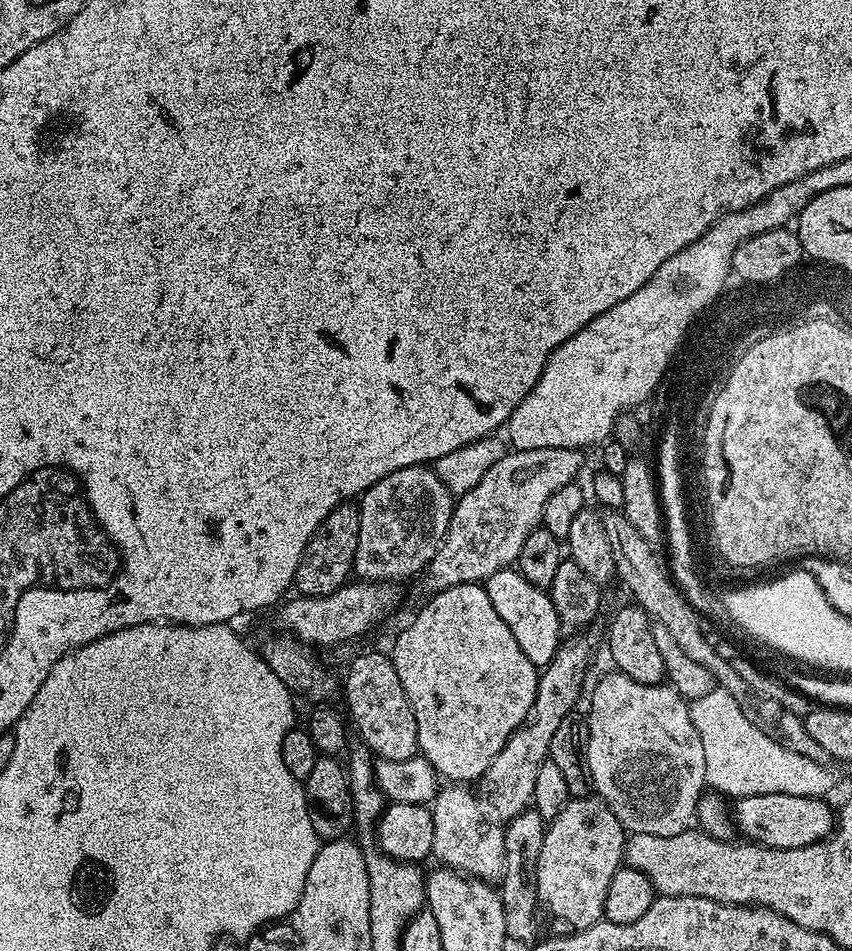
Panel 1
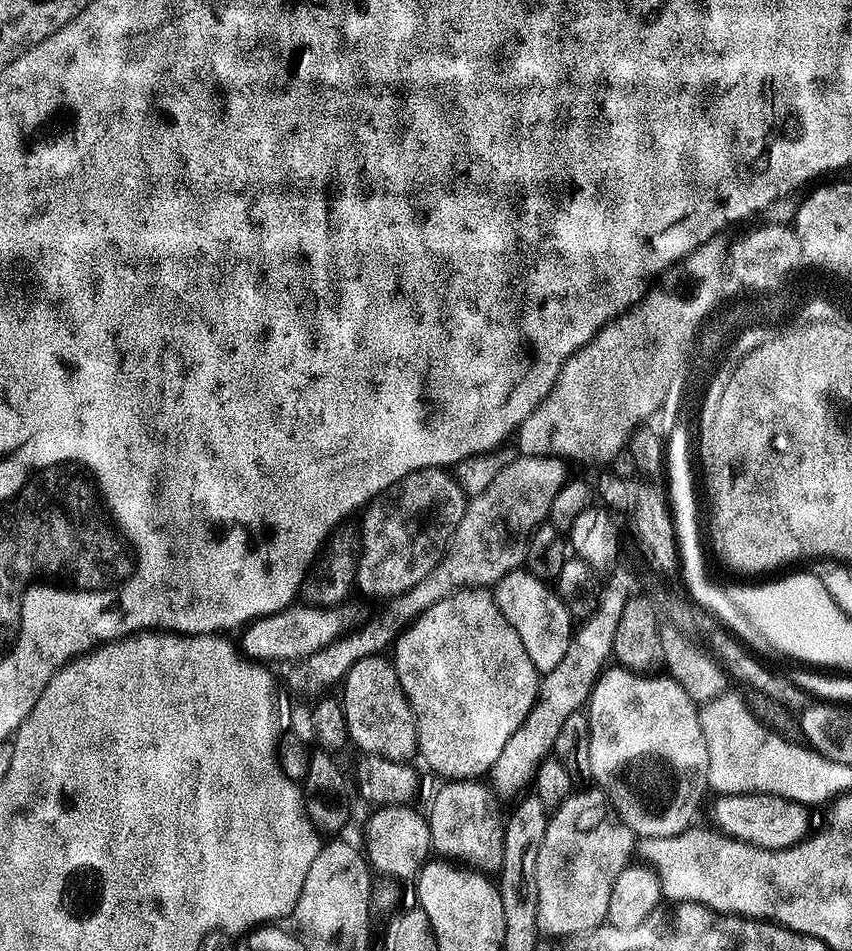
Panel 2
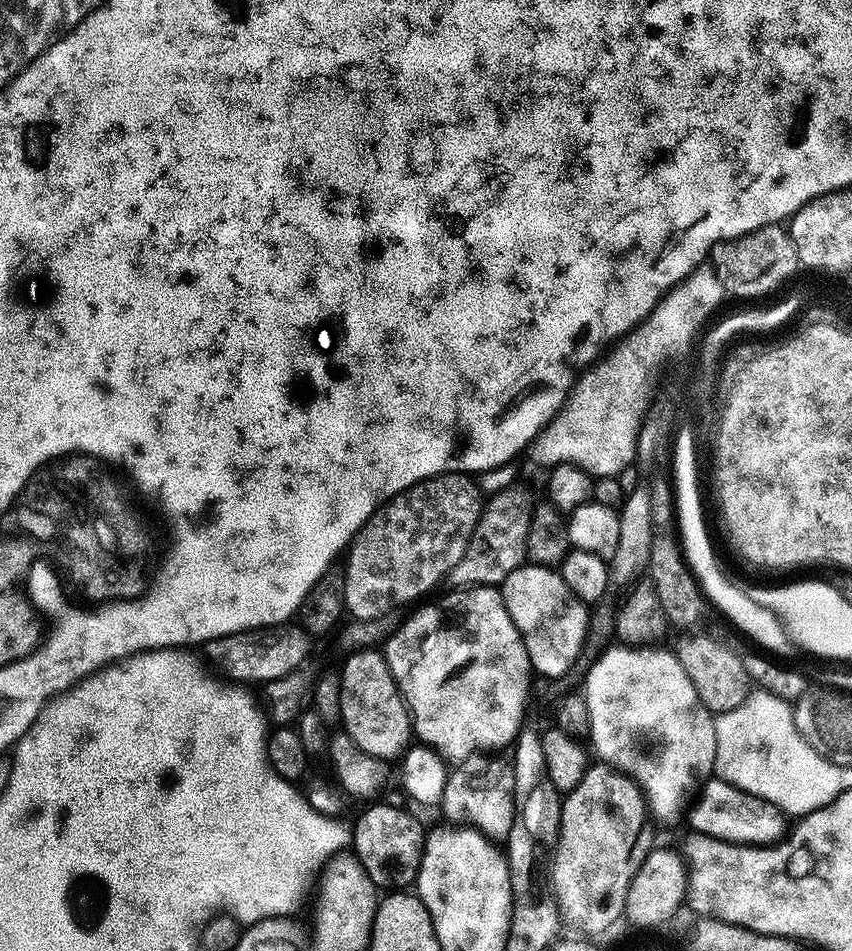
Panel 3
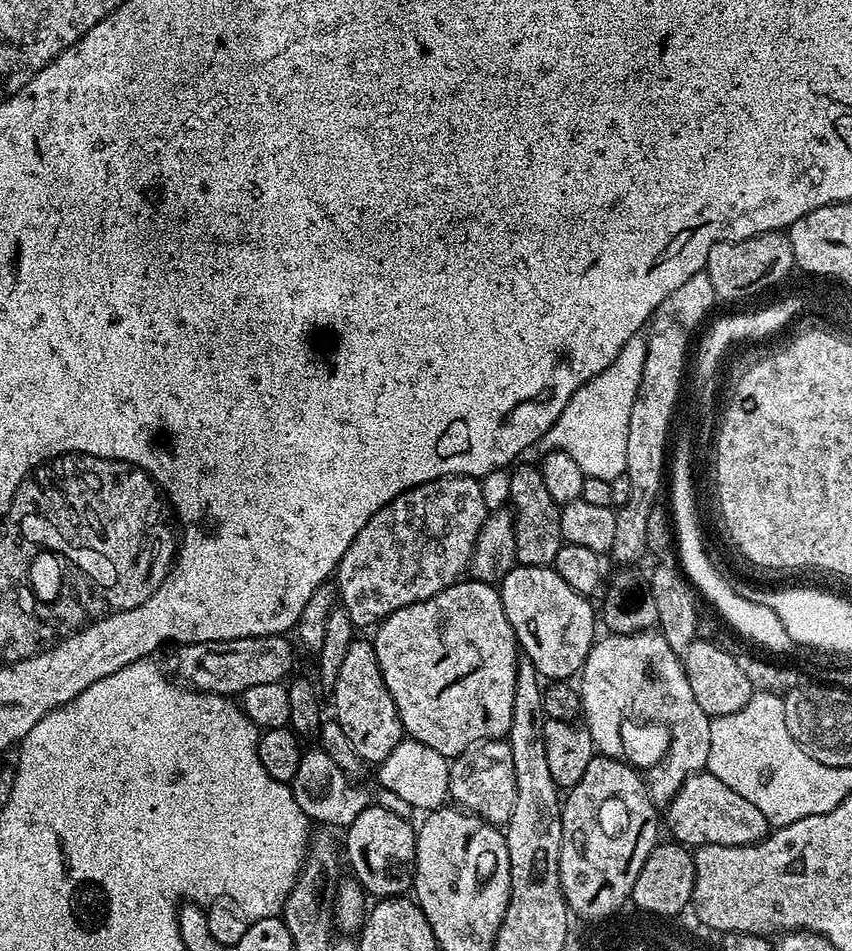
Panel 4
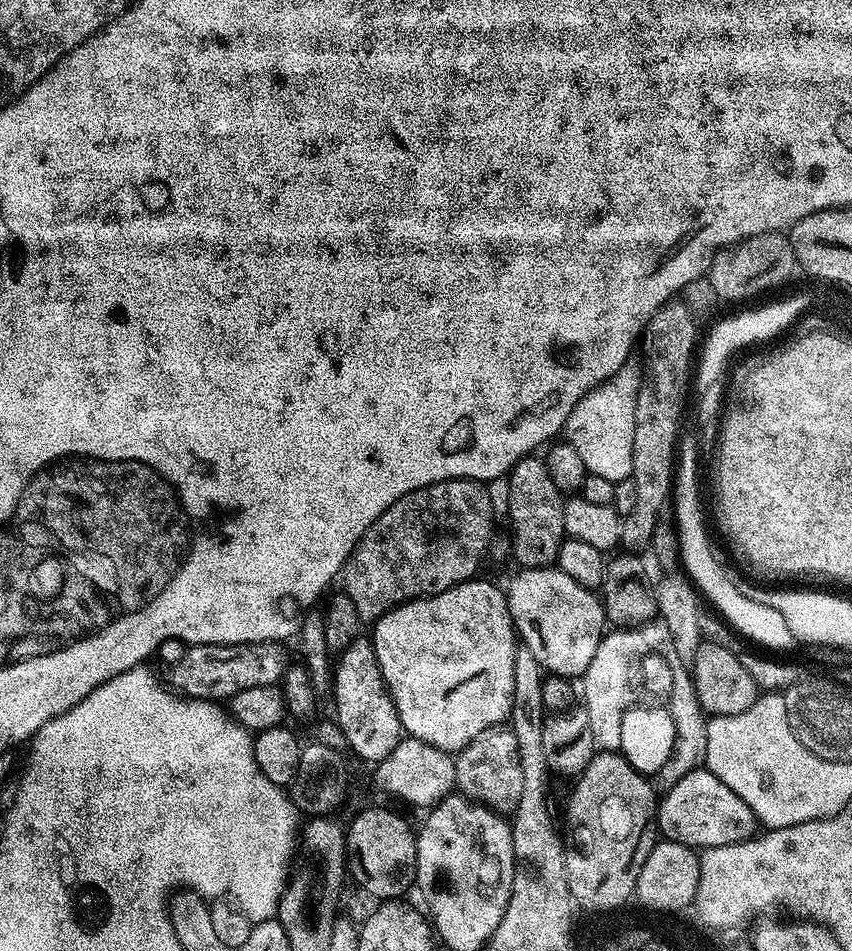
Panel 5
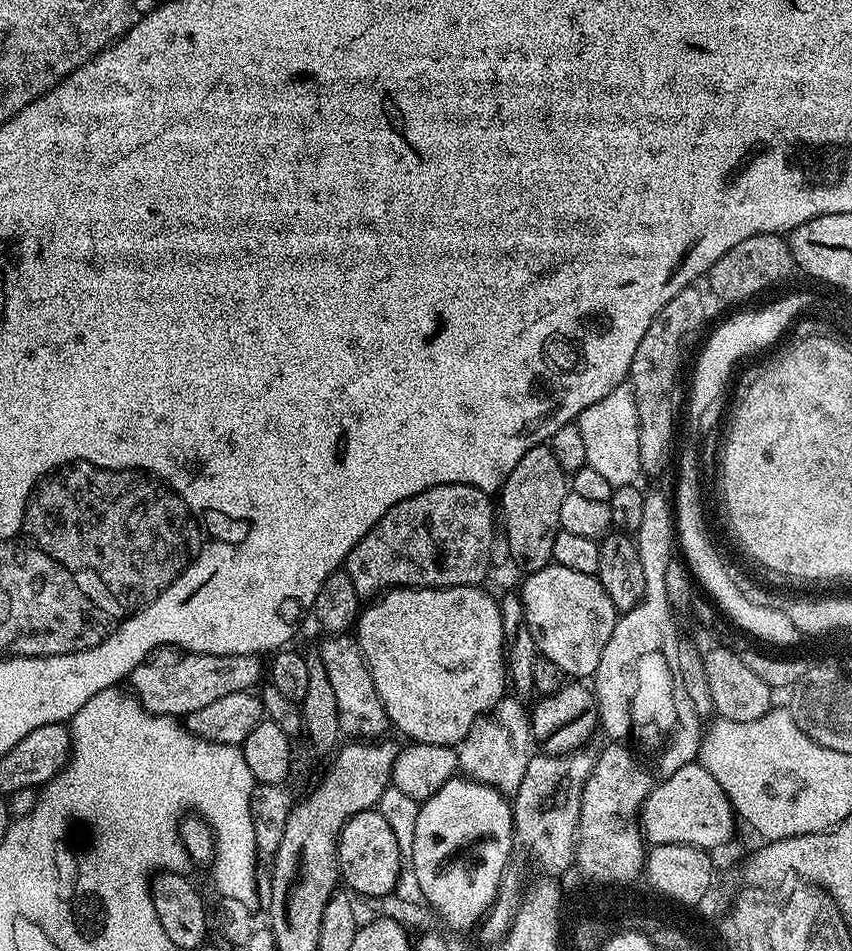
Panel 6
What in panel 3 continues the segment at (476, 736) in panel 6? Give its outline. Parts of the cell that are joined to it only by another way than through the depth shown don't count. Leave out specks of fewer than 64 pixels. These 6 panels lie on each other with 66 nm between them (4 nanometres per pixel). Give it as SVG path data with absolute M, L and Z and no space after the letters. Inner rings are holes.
M473 758L460 763L447 773L444 792L438 803L444 811L445 821L456 826L476 828L481 835L493 842L507 841L510 826L514 822L516 795L513 765L506 759Z

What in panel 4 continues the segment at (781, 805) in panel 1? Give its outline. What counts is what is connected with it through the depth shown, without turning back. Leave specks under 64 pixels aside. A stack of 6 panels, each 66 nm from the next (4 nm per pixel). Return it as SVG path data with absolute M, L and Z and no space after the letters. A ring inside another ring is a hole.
M697 772L684 781L675 796L666 805L668 811L668 828L672 831L671 839L685 846L705 844L721 844L722 846L738 846L754 844L769 835L770 820L764 812L748 802L726 782L722 782L711 772Z

